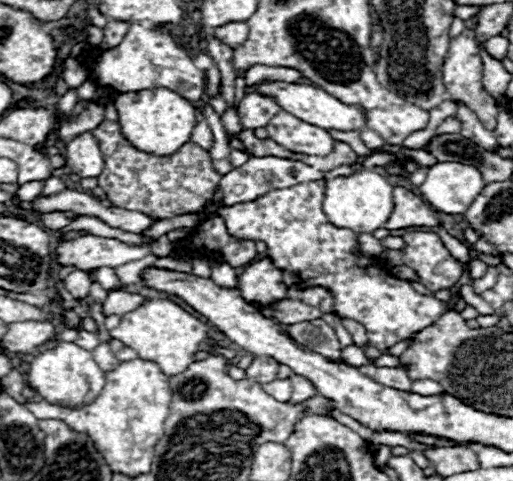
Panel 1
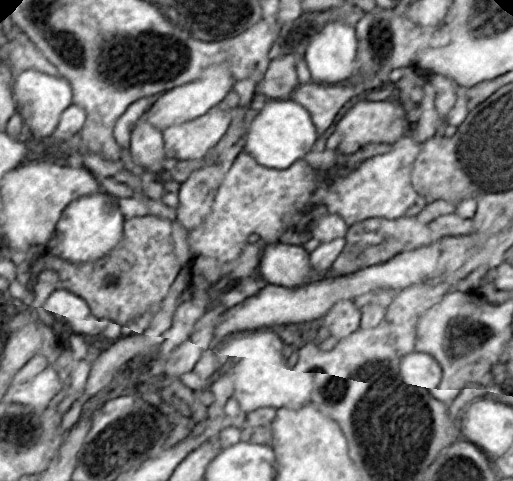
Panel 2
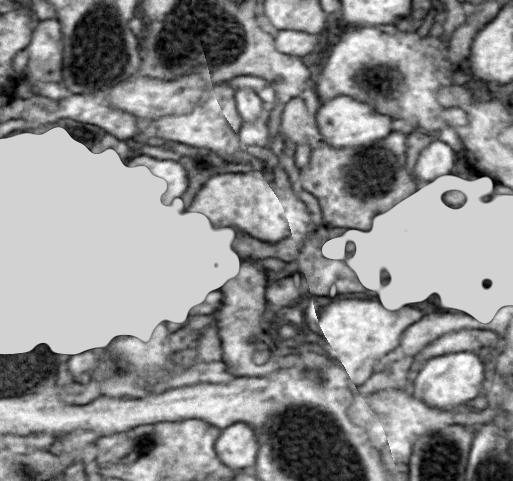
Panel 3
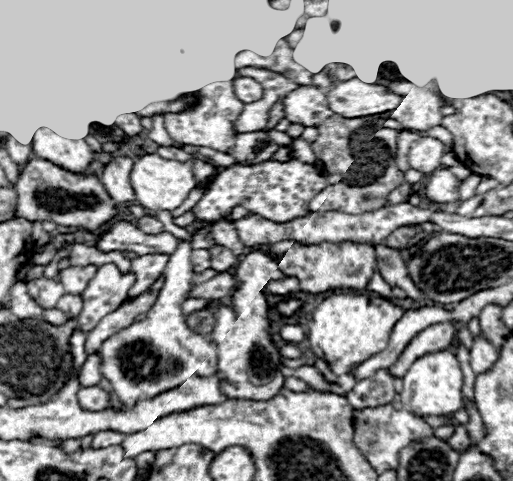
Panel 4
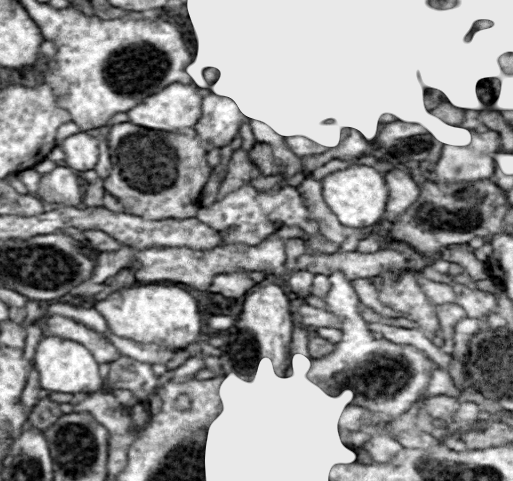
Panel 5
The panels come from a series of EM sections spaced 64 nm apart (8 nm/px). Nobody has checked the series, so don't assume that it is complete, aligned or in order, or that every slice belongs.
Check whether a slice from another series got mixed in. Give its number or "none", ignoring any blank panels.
none

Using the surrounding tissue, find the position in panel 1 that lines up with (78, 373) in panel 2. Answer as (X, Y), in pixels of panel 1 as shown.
(33, 185)

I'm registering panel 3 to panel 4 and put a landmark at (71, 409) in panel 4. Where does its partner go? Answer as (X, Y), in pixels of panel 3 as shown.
(48, 402)

